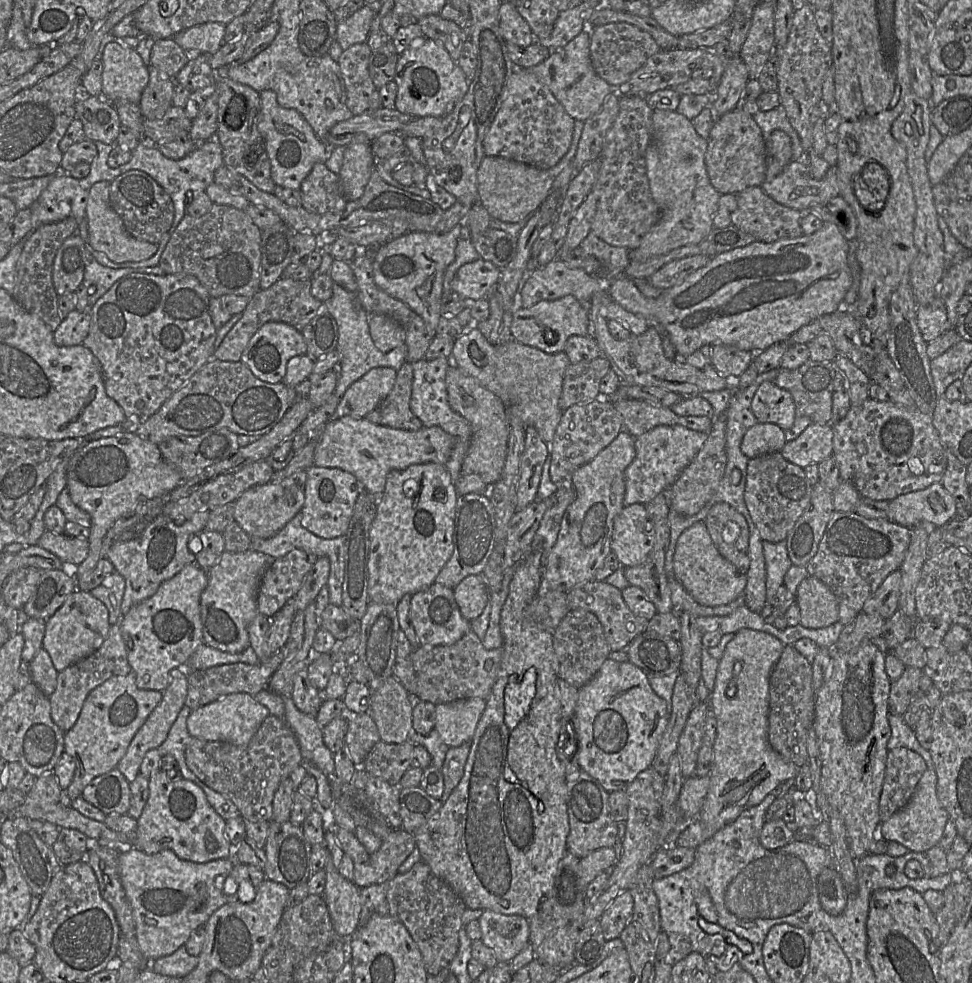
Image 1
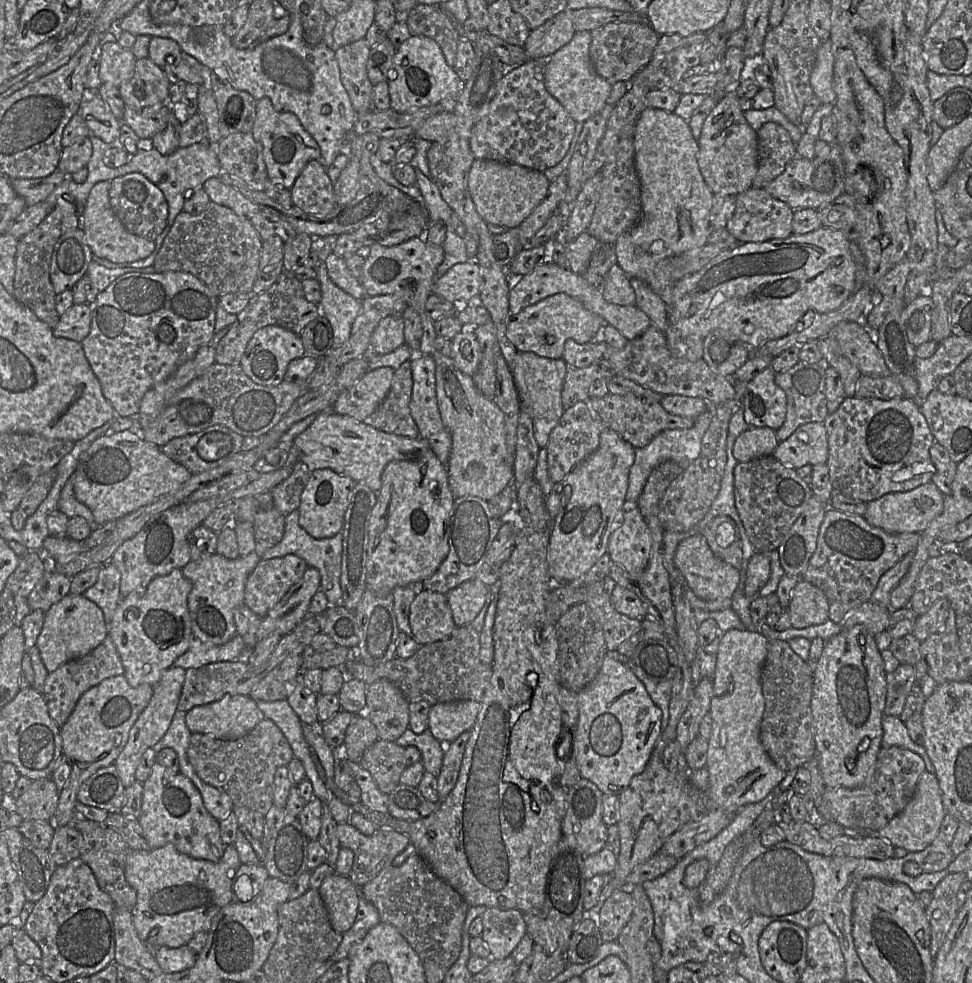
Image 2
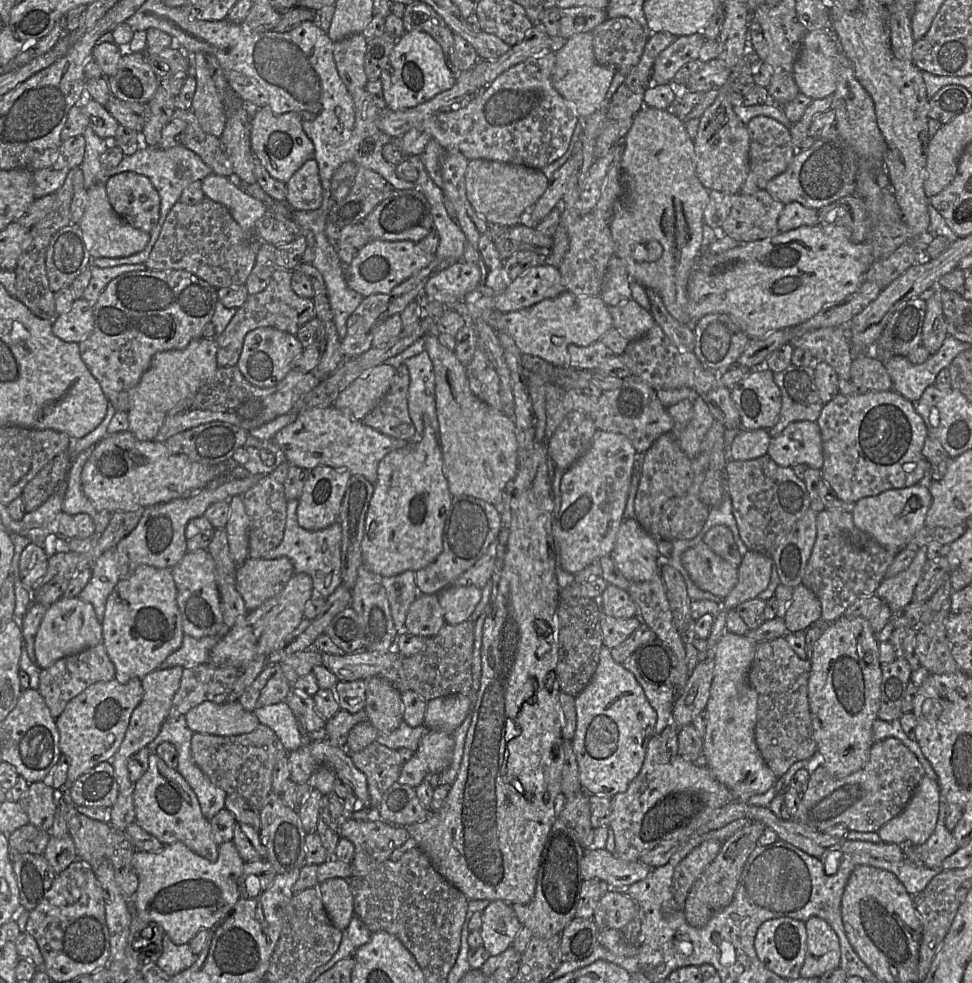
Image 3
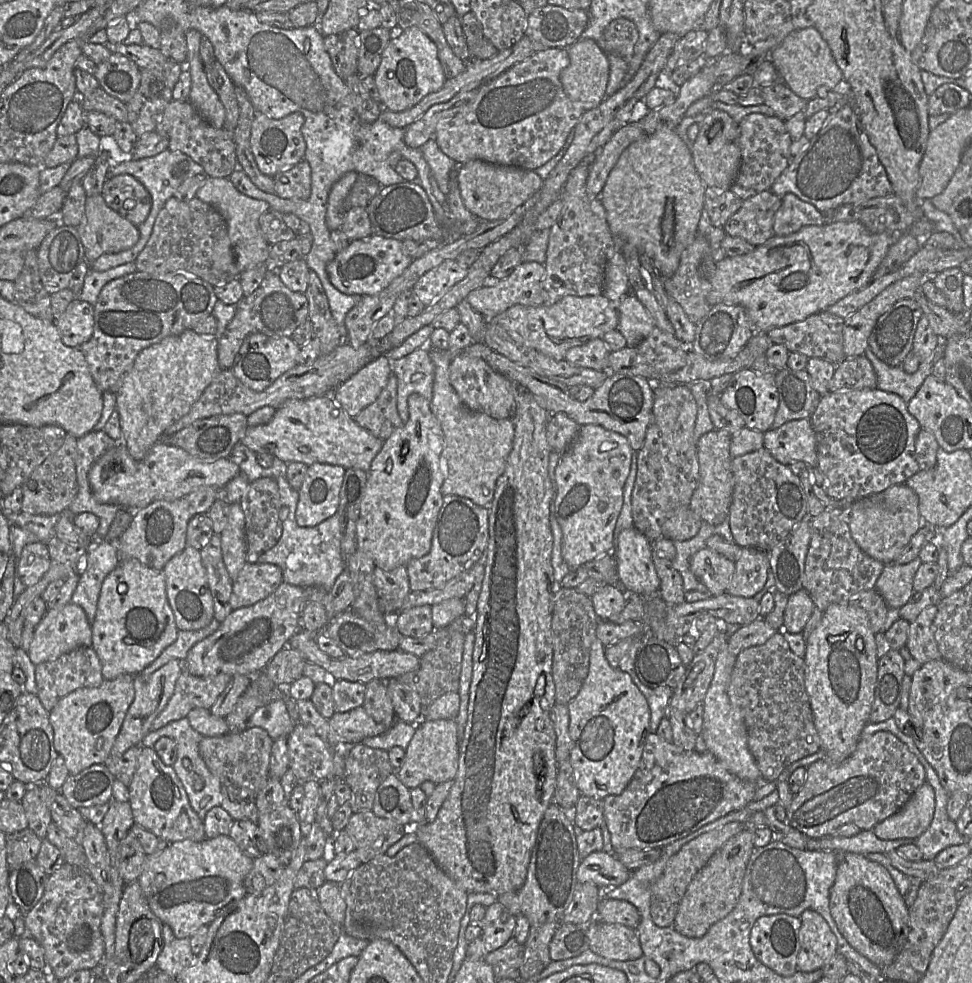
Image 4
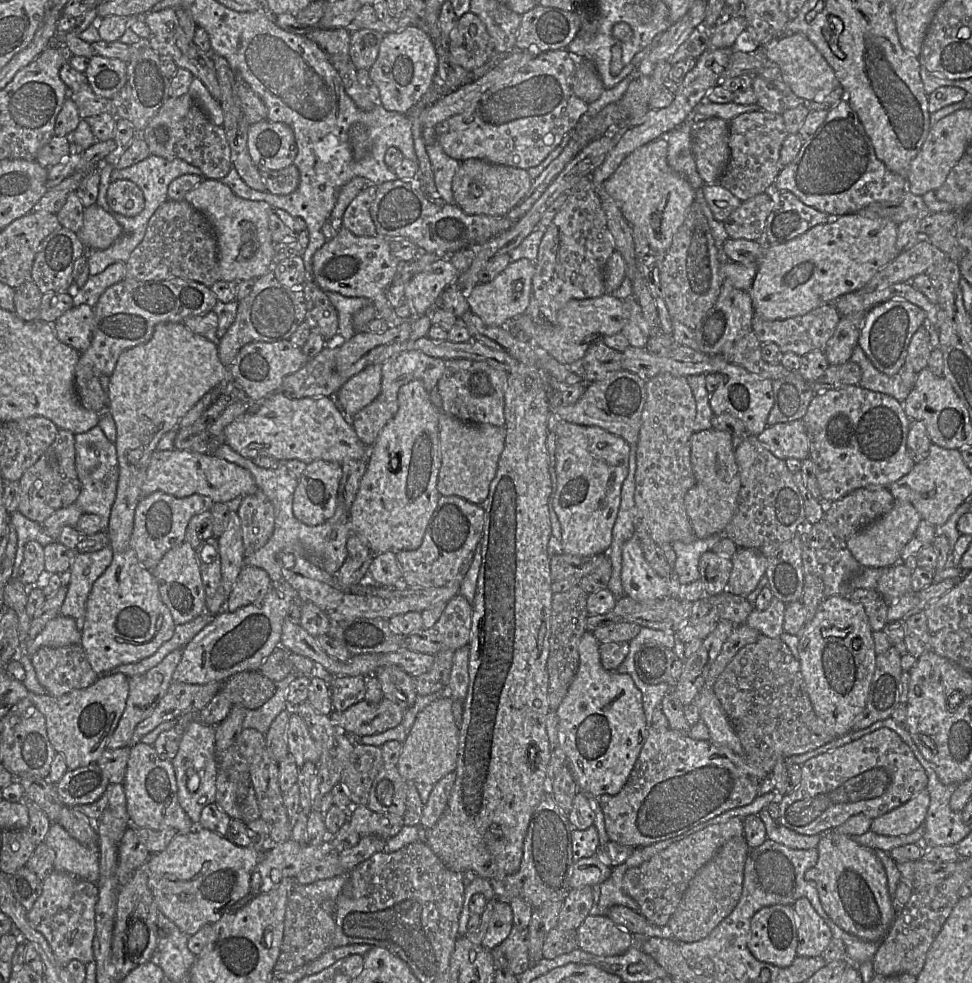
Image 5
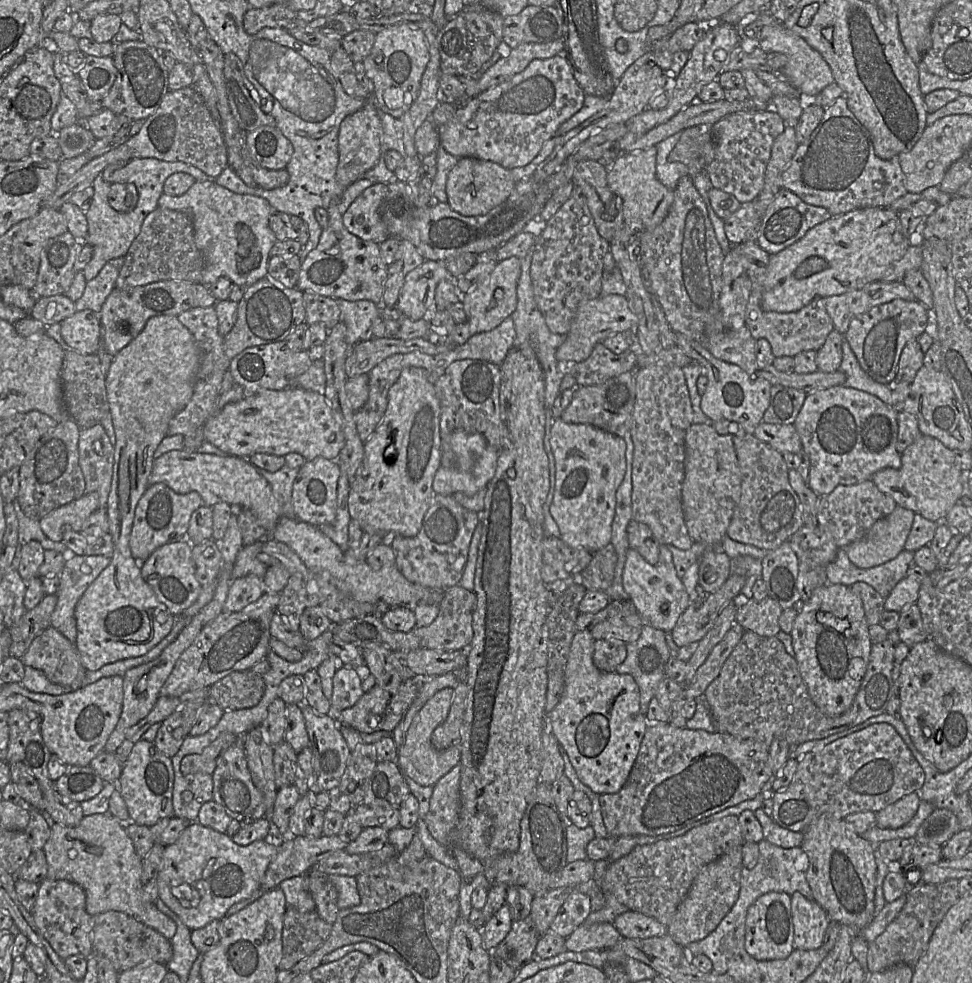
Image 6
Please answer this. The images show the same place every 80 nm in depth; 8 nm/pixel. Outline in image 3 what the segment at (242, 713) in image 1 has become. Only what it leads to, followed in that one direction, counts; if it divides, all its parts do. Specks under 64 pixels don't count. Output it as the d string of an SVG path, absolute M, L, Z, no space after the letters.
M205 701L185 715L188 728L194 733L236 736L254 731L260 722L253 712L246 711L239 701L214 703Z

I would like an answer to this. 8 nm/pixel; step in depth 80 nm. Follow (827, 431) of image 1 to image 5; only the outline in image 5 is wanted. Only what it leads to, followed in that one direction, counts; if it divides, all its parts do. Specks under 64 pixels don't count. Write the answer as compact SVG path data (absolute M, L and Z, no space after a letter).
M802 420L767 426L757 438L779 459L804 460L810 456L809 439Z

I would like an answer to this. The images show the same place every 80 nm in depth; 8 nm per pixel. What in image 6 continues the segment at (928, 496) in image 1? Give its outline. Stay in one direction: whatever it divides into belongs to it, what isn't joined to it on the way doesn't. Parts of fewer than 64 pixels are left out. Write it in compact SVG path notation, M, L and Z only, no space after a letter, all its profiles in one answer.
M897 505L860 540L844 548L850 562L858 568L869 569L894 559L904 549L914 516L912 510Z

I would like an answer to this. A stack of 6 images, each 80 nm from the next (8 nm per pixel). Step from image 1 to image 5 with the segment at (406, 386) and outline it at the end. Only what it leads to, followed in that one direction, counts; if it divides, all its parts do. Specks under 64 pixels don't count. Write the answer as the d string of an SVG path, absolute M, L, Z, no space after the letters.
M380 393L372 403L353 416L353 428L363 444L371 447L393 416Z

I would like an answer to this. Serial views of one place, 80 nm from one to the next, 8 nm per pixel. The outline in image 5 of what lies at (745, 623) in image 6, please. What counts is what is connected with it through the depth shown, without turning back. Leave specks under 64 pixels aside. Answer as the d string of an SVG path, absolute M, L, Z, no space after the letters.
M773 598L767 609L753 611L747 617L745 624L769 638L779 638L783 630L785 606L779 599Z

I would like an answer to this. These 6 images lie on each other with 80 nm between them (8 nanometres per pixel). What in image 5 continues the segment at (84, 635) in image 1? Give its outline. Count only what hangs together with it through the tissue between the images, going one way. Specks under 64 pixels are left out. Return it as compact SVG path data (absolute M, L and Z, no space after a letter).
M58 615L50 620L43 630L23 645L23 652L31 657L42 647L59 648L72 644L80 644L81 631L72 617Z

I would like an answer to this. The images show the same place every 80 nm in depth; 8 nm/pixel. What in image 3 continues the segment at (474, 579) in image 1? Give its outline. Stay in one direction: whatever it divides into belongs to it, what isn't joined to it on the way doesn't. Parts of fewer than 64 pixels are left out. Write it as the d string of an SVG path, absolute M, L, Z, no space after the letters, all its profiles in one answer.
M448 586L438 593L446 624L456 625L468 621L481 601L482 589L477 586Z

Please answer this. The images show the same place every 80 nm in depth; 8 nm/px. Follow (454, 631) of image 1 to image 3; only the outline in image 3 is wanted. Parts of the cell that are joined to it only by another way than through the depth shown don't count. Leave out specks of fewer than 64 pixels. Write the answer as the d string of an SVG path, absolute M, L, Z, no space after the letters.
M418 594L409 607L405 631L419 637L431 638L446 624L438 594Z

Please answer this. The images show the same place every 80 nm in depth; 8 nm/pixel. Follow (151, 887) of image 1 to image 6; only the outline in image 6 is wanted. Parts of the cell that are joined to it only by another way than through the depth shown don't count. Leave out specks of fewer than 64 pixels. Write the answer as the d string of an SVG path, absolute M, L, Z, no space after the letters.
M198 822L190 823L177 840L164 849L157 879L158 896L190 930L202 928L214 920L222 920L232 905L250 897L260 887L277 852L278 847L267 840L240 846L226 833L217 832Z

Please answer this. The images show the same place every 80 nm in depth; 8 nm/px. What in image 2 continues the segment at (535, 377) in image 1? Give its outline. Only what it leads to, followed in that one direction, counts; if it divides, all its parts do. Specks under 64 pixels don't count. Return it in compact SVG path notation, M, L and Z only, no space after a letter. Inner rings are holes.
M461 331L452 339L452 351L450 356L456 366L469 376L473 376L478 370L482 351L475 332ZM533 352L516 354L510 369L518 390L521 409L531 417L535 427L535 438L540 449L547 447L550 434L564 413L562 391L568 364L563 358L550 359L541 357Z

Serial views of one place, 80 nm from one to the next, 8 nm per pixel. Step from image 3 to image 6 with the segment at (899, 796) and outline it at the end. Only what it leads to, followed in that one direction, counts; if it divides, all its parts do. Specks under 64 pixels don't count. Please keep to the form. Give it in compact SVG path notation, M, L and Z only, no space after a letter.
M877 723L836 739L818 750L807 752L797 761L797 769L790 784L780 791L770 791L765 799L773 800L771 818L777 825L792 832L803 833L822 814L832 814L836 818L844 819L853 813L878 812L900 798L920 790L924 780L922 767L901 736L891 725Z

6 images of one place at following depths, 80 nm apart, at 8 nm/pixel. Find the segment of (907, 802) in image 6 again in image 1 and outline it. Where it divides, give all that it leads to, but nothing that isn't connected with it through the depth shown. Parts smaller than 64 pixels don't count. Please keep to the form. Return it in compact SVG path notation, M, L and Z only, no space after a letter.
M934 768L925 770L908 803L888 820L881 822L877 835L886 841L895 841L910 851L924 852L939 844L950 819L937 797L937 774Z

